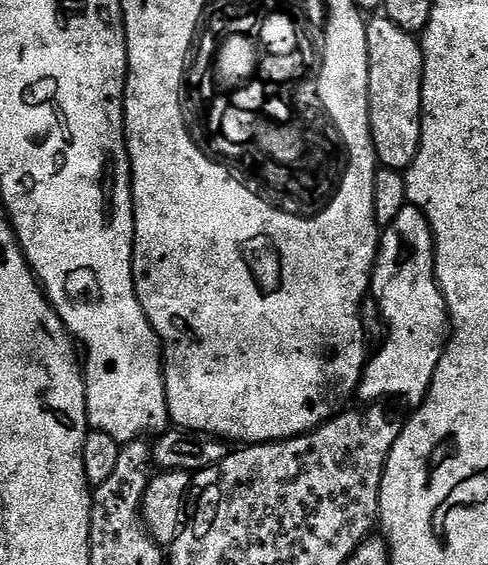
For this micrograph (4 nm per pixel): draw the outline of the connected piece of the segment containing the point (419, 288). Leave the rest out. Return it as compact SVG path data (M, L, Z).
M407 206L400 210L400 214L396 214L396 222L392 222L381 233L378 257L374 260L374 275L370 277L370 292L374 303L382 311L383 321L388 322L388 331L381 341L383 344L379 346L378 353L375 356L373 353L362 369L357 399L366 400L362 402L382 402L385 396L395 396L398 400L407 400L410 406L417 406L428 394L430 383L436 374L436 366L442 357L442 349L448 339L446 300L434 273L434 231L420 209Z

